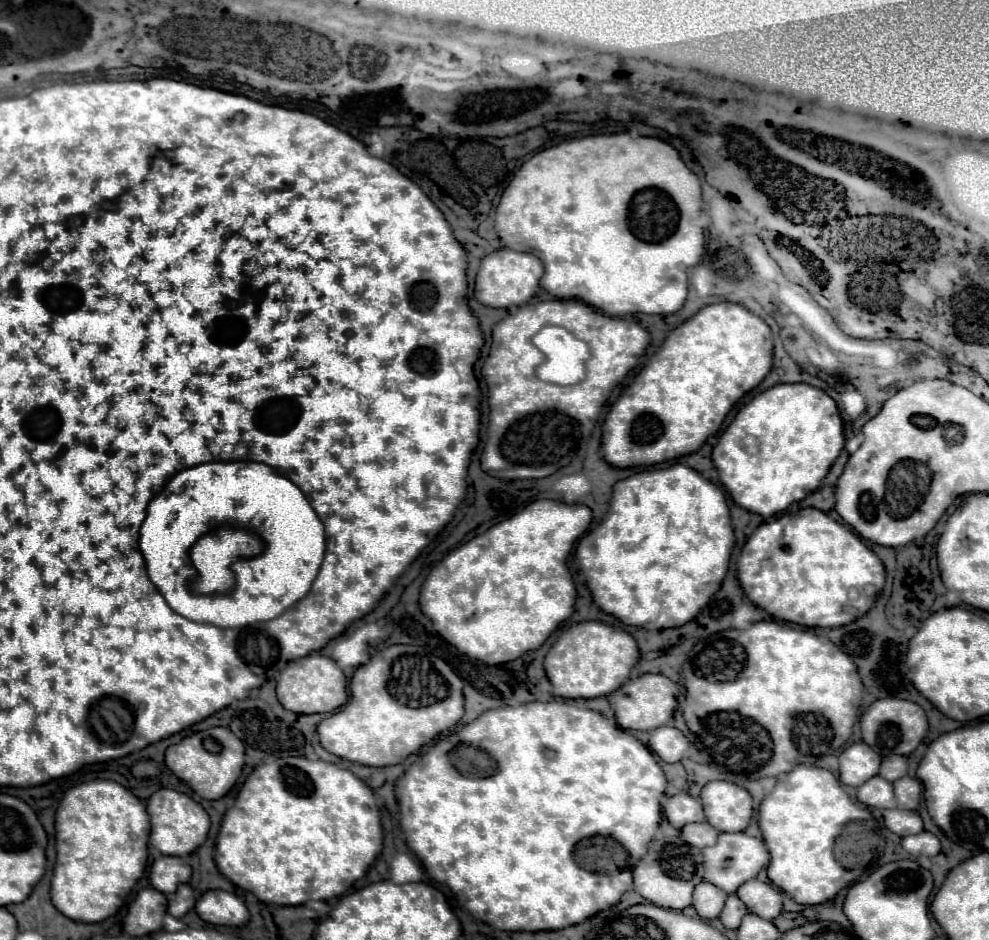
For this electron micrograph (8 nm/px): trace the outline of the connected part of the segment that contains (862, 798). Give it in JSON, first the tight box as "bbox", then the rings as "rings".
{"bbox":[857,776,897,808],"rings":[[[873,776],[863,786],[859,786],[857,800],[871,808],[897,808],[893,796],[893,784],[883,780],[881,776]]]}

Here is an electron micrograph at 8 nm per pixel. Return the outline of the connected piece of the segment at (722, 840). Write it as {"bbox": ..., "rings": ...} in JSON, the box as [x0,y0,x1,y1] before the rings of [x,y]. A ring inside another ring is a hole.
{"bbox":[703,832,769,894],"rings":[[[737,832],[737,834],[719,834],[715,846],[703,848],[703,868],[705,868],[703,878],[707,882],[719,886],[727,894],[731,894],[743,882],[747,882],[751,878],[757,878],[759,870],[765,868],[767,862],[769,862],[769,854],[767,854],[765,842],[761,838],[751,838],[751,836],[743,834],[743,832]]]}

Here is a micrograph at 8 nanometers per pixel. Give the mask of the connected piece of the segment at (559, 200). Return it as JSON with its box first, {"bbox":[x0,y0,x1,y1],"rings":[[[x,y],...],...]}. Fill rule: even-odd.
{"bbox":[495,132,705,316],"rings":[[[627,132],[623,134],[609,134],[609,136],[587,136],[579,140],[567,140],[559,146],[541,150],[531,160],[527,160],[519,172],[513,176],[511,184],[505,188],[499,206],[495,210],[495,230],[505,248],[535,254],[543,266],[545,274],[539,282],[543,290],[553,294],[555,298],[575,298],[583,300],[589,306],[611,314],[611,316],[625,316],[625,314],[671,314],[677,312],[687,296],[687,270],[695,266],[705,250],[705,236],[703,228],[699,226],[701,214],[701,184],[699,178],[681,162],[677,150],[657,138],[631,138]]]}

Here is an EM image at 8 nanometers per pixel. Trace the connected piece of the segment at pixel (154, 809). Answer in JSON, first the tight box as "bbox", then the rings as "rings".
{"bbox":[147,788,209,856],"rings":[[[161,788],[155,794],[149,796],[147,800],[147,814],[151,818],[151,836],[149,836],[149,846],[165,856],[185,856],[195,852],[207,838],[209,832],[209,816],[197,804],[193,798],[187,794]]]}

